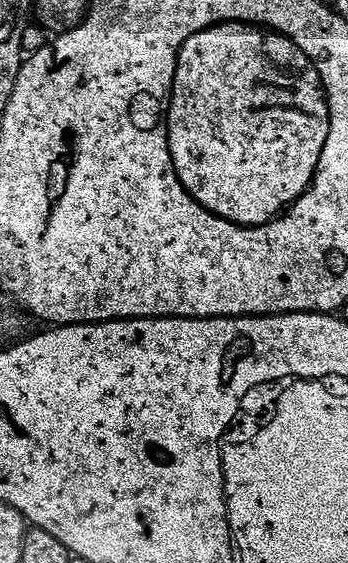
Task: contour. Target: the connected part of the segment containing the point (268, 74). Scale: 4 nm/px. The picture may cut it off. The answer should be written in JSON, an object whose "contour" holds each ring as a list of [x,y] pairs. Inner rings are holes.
{"contour":[[[241,22],[236,24],[218,24],[215,28],[209,28],[205,34],[192,34],[192,38],[188,38],[188,42],[184,42],[184,46],[178,55],[178,65],[176,66],[176,78],[174,79],[174,94],[170,102],[170,111],[168,113],[168,135],[170,138],[170,157],[174,163],[173,169],[175,176],[178,177],[178,183],[194,197],[194,200],[202,205],[212,216],[217,216],[220,220],[229,220],[235,226],[258,226],[254,224],[269,225],[271,221],[279,215],[277,214],[281,208],[289,209],[291,205],[302,199],[306,195],[311,184],[314,183],[314,176],[318,172],[318,163],[320,158],[318,152],[322,152],[322,140],[326,140],[326,108],[322,108],[322,96],[318,96],[318,80],[314,80],[314,72],[310,72],[310,64],[294,64],[294,60],[302,60],[302,56],[298,56],[298,52],[294,52],[294,48],[290,48],[290,44],[286,44],[286,40],[274,40],[274,36],[258,36],[258,32],[251,30],[250,25]],[[290,171],[291,176],[274,176],[277,172]]]}

